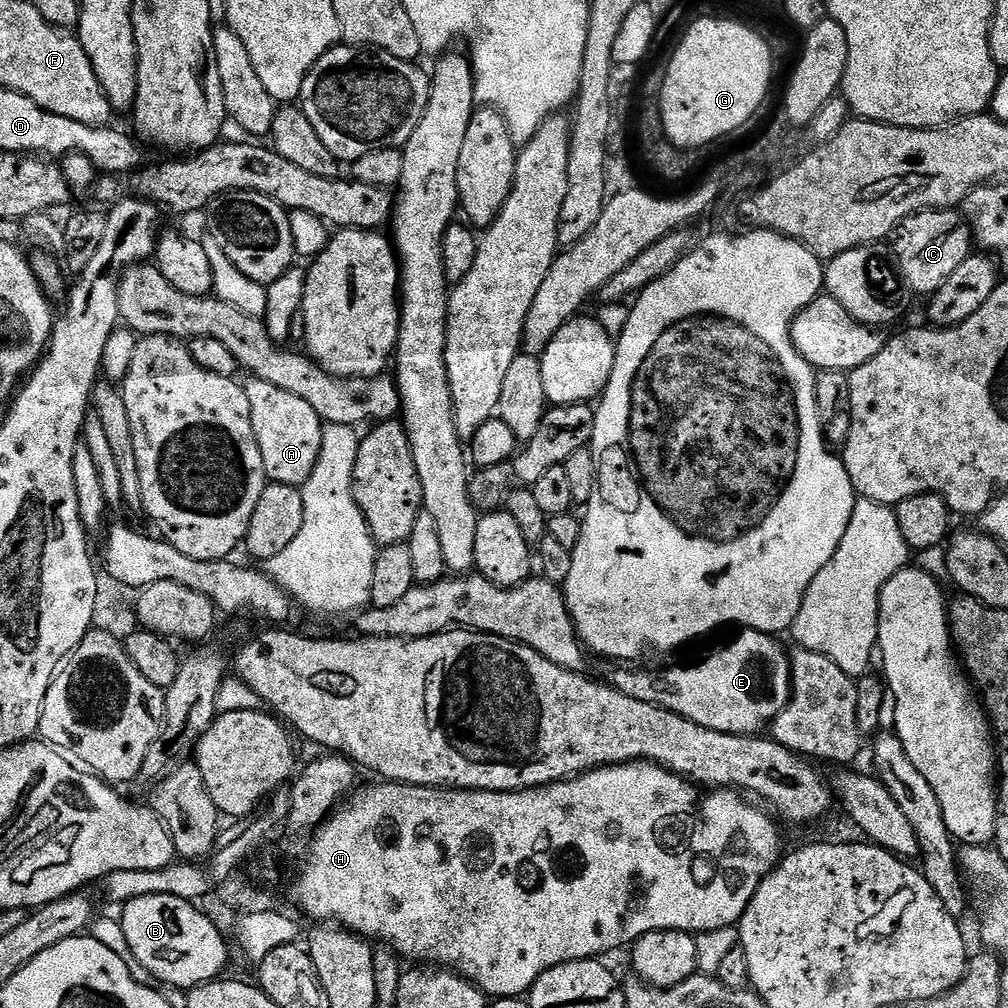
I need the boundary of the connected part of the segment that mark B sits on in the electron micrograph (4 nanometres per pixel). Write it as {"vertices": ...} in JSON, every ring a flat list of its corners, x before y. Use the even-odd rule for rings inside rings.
{"vertices":[[154,894,125,903,124,913,118,916,136,961,164,984,181,990,210,983,223,973,220,971,228,964,225,933,207,911,199,912,196,908,197,905,190,900,170,894]]}

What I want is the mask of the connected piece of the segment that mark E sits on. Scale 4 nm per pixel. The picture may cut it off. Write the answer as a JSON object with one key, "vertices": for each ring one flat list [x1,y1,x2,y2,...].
{"vertices":[[744,630,739,633,741,636,737,640,732,640,725,646,721,652,713,654,709,660,704,660,701,664,692,664,689,668,668,668,665,672,647,672,646,669,640,668,644,666,616,666,609,676,606,676,607,683,611,684,613,688,617,688,622,694,626,694,630,698,638,698,638,702,650,702,657,704,659,708,670,710,674,714,678,714,682,718,686,718,690,722,694,722,698,726,706,726,710,730,718,730,719,732,729,732,735,736,754,736,763,733,765,729,771,725,780,711,788,705,788,699,792,697,792,669,790,667,789,657,784,656,784,648,779,644,775,635,766,632,754,632,751,630]]}

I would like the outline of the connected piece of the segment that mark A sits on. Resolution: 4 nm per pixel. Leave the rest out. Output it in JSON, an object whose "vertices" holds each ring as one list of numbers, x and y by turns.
{"vertices":[[252,378,243,385,250,402,250,422,254,426,254,438,258,438,258,450,262,450,264,475,271,483,300,488,318,462,318,450,322,450,322,434,325,423,310,406,310,402,290,394,290,390,278,390,270,382]]}

